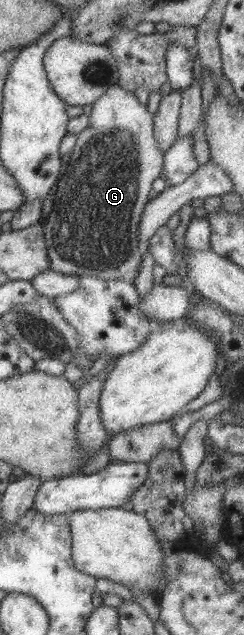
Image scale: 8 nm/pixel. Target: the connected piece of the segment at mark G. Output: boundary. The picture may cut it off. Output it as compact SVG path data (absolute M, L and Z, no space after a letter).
M114 84L110 86L106 92L98 96L98 98L91 104L91 111L88 117L88 124L77 135L74 148L70 151L70 157L65 170L60 170L54 184L50 190L54 192L54 204L52 204L52 212L48 214L46 222L44 222L43 237L45 240L46 256L48 257L49 269L54 272L72 275L92 275L99 279L120 279L133 282L136 276L135 272L139 267L141 254L146 251L138 244L138 220L140 220L140 213L145 207L145 204L150 200L152 193L152 181L155 178L162 176L163 172L163 152L158 148L153 137L153 115L148 112L145 104L140 104L133 92L126 92L120 86Z

